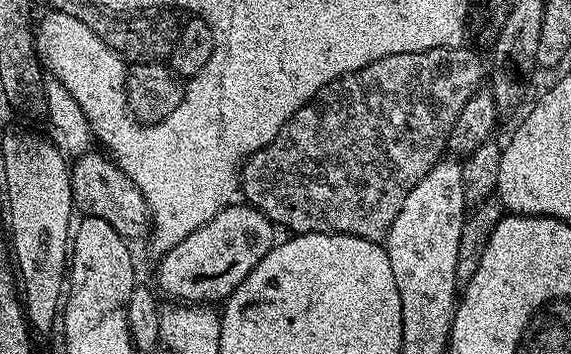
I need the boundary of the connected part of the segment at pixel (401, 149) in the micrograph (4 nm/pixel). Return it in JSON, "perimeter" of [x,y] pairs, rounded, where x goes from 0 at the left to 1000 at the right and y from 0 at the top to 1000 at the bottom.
{"perimeter":[[[816,130],[800,136],[765,136],[737,141],[734,150],[702,150],[667,164],[665,172],[653,175],[636,195],[618,198],[611,209],[590,218],[576,232],[546,282],[513,333],[499,345],[499,356],[469,410],[457,424],[450,424],[434,441],[422,477],[422,554],[440,585],[452,599],[462,599],[475,619],[475,630],[490,647],[504,644],[504,658],[529,661],[534,655],[595,655],[606,667],[623,667],[658,684],[676,681],[681,650],[695,616],[695,605],[709,582],[709,559],[737,514],[739,492],[746,483],[750,463],[755,463],[762,435],[771,429],[776,407],[776,384],[781,381],[792,342],[804,328],[806,308],[811,305],[813,285],[827,274],[827,263],[835,251],[839,234],[839,195],[844,169],[834,167],[832,150],[823,150]]]}

